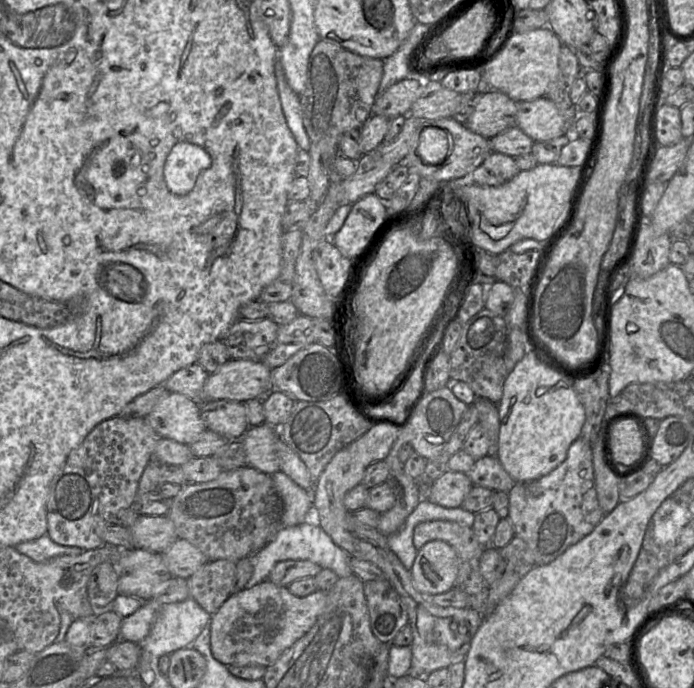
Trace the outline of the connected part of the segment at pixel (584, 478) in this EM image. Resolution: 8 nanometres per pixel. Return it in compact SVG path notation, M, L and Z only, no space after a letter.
M581 437L570 445L566 459L549 474L531 481L516 482L507 493L508 519L514 528L515 536L524 540L530 548L535 566L546 565L555 560L567 548L590 534L604 517L595 488L591 445Z

